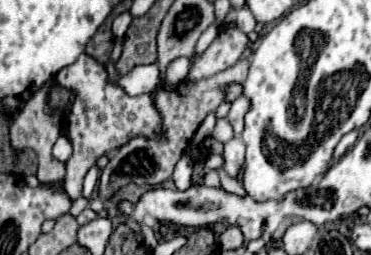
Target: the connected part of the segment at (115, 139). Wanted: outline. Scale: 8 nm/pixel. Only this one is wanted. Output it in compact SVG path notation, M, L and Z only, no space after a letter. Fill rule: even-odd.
M81 53L81 57L73 65L61 69L55 81L57 85L75 93L75 101L67 117L67 135L73 145L73 155L67 161L67 175L63 179L65 193L75 201L77 197L81 197L85 173L97 163L101 155L123 147L137 135L145 139L163 137L163 121L159 109L155 107L153 93L137 97L127 95L119 85L109 83L105 67L87 53Z

